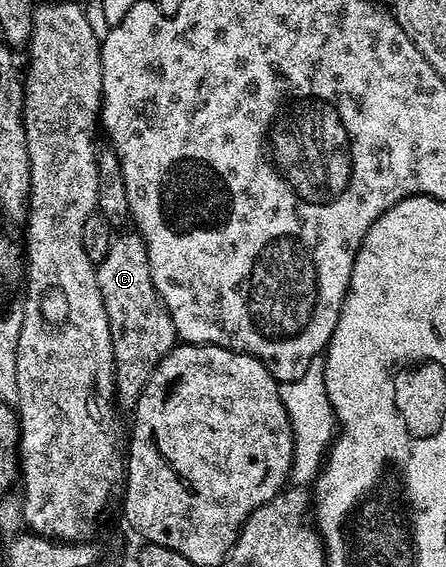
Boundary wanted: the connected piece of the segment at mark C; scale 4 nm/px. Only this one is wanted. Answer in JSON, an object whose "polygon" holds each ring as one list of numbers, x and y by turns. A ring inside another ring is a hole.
{"polygon":[[128,232,114,239,108,256,96,267,97,284,104,297,112,333,115,400,126,411,138,403,153,364,166,356,178,341,175,323,152,281,146,242,138,232]]}

